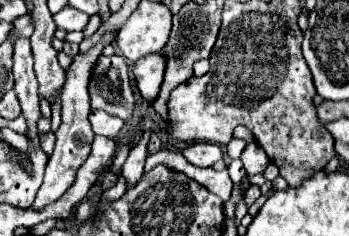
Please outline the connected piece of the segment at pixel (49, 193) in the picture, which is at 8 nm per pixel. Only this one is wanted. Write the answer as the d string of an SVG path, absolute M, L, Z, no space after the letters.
M116 32L104 36L90 52L86 54L78 54L70 68L66 70L66 84L64 84L64 90L62 90L62 124L60 128L56 130L56 146L54 146L54 152L48 160L48 166L46 166L46 174L44 174L44 182L42 182L42 188L38 190L38 196L34 200L34 204L30 206L32 210L44 210L48 204L60 200L64 196L64 192L74 184L74 178L76 178L76 170L84 164L84 160L88 158L90 154L90 144L94 140L94 132L90 128L90 122L88 122L88 112L90 112L90 96L88 96L88 80L90 80L90 74L92 74L92 68L94 64L98 62L98 56L102 54L102 48L106 44L110 44L114 40Z

